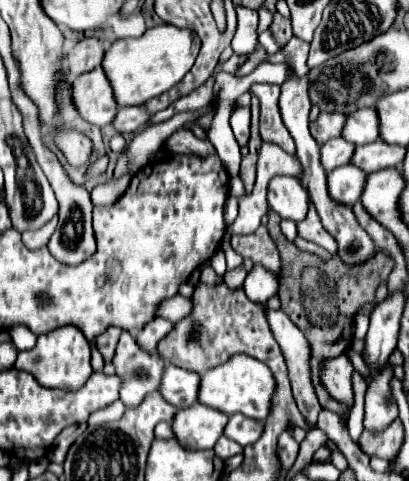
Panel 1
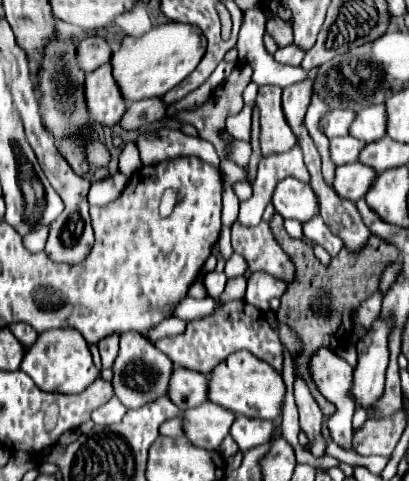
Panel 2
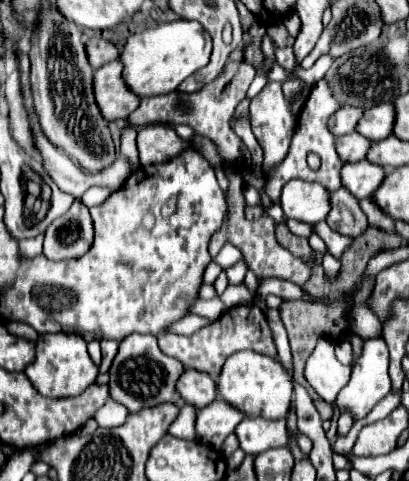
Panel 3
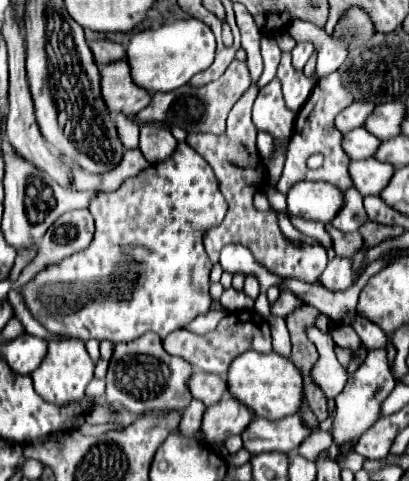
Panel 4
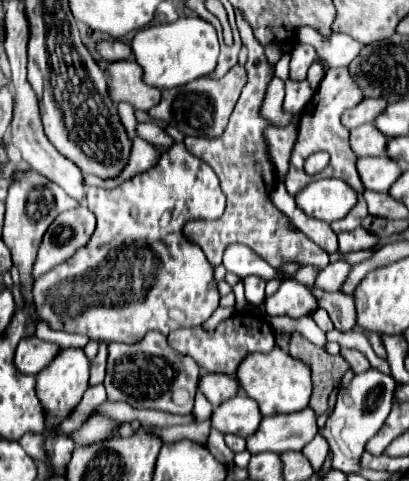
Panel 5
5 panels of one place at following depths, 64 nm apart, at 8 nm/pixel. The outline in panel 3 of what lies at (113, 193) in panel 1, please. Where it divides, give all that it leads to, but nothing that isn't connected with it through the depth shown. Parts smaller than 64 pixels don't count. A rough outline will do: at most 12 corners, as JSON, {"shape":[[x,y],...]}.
{"shape":[[94,186],[80,198],[84,206],[102,204],[112,190]]}

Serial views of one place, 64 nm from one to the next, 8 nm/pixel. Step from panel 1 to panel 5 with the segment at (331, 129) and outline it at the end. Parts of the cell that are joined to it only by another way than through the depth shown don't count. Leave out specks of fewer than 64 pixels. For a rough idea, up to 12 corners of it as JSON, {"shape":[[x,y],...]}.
{"shape":[[368,98],[342,116],[346,128],[374,122],[388,106],[384,98]]}

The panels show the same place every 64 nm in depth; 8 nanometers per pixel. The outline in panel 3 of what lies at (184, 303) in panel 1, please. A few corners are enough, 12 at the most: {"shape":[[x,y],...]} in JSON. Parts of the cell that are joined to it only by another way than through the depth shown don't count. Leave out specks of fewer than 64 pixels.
{"shape":[[220,298],[200,300],[190,314],[218,320],[226,306]]}

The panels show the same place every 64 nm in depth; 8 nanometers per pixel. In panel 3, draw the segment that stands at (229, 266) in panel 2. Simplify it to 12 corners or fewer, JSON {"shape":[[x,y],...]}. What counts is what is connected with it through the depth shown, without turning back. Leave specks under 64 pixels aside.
{"shape":[[234,264],[226,270],[230,284],[244,282],[246,264]]}

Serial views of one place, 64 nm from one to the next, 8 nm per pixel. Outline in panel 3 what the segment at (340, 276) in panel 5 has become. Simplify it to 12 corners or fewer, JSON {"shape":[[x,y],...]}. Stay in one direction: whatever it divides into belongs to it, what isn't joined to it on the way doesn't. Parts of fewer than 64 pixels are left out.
{"shape":[[324,254],[322,268],[328,278],[340,274],[340,262]]}

